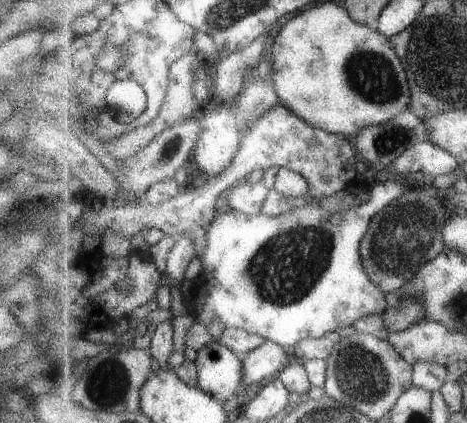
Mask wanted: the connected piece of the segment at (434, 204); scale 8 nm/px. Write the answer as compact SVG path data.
M431 186L411 188L404 197L394 201L372 222L368 235L360 243L360 255L364 271L384 293L398 292L408 281L422 271L424 265L436 259L446 249L444 225L450 214L444 204L445 198Z

